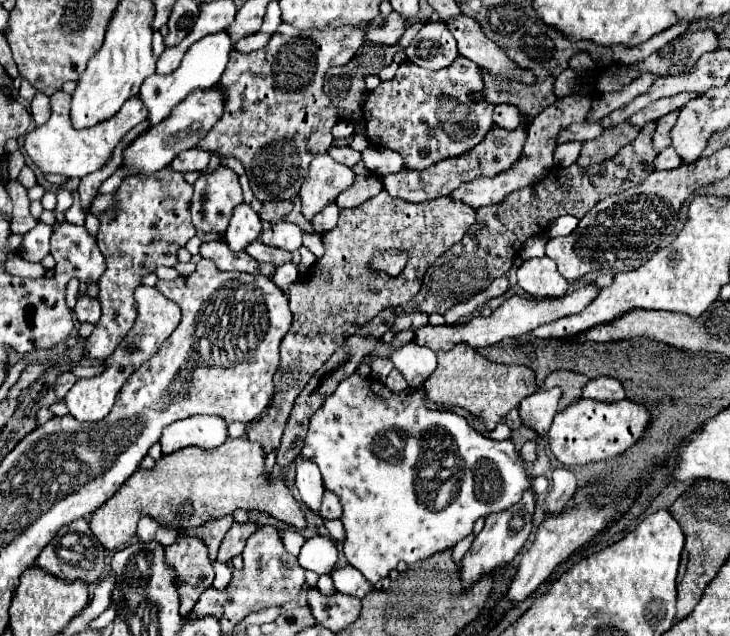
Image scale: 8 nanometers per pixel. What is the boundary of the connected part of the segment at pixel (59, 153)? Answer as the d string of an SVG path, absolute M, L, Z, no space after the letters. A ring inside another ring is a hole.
M57 90L55 94L49 96L49 100L51 100L51 118L43 126L29 132L25 138L25 152L35 162L35 166L39 166L45 174L83 178L83 176L99 170L107 162L107 158L109 158L111 150L117 146L117 142L133 126L137 126L139 122L143 122L147 118L145 104L141 102L139 96L135 96L133 100L127 100L125 106L113 118L99 122L97 126L77 130L71 122L71 94Z

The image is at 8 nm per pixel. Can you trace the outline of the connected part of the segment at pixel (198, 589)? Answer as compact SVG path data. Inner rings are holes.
M183 530L175 544L167 546L169 564L177 570L181 594L181 614L189 614L199 594L213 584L213 568L207 554L207 544L201 538L187 536Z

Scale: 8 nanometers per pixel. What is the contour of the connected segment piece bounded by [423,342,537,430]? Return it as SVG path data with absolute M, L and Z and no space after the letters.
M463 342L447 352L437 352L437 360L439 360L437 370L423 384L431 402L465 408L471 414L483 418L489 430L493 430L503 418L513 430L522 426L518 409L513 408L517 408L523 398L537 392L535 372L531 368L491 362L485 356L481 356L473 346L467 346Z

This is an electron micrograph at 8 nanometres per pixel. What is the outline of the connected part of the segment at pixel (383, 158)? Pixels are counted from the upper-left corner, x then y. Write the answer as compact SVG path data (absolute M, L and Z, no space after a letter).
M369 146L361 152L361 158L365 158L365 168L373 174L389 174L389 172L399 172L403 168L401 156L387 148Z

